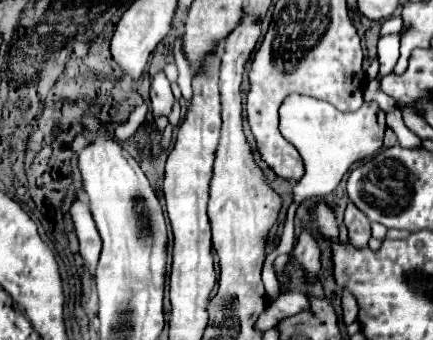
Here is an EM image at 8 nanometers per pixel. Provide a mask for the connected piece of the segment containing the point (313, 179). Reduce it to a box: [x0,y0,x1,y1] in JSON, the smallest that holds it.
[262,94,385,301]

